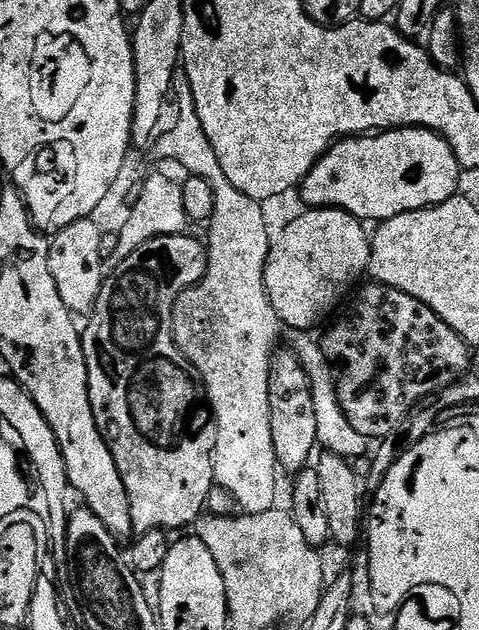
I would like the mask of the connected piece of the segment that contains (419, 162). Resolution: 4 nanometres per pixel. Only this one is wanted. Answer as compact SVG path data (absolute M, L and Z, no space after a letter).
M395 127L392 131L379 131L364 135L351 135L335 141L316 161L316 165L304 177L300 194L310 209L336 207L363 221L391 219L400 213L435 207L459 194L460 168L448 141L425 127Z

